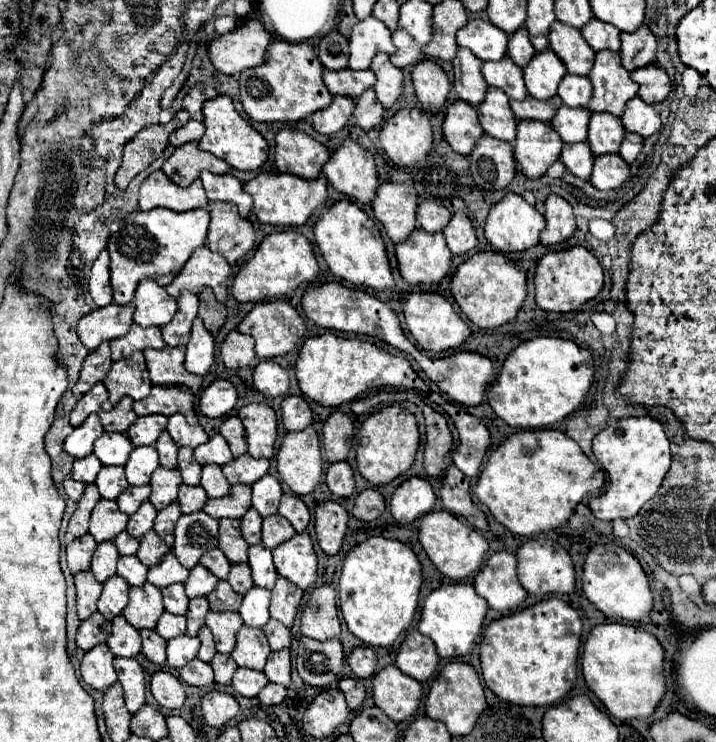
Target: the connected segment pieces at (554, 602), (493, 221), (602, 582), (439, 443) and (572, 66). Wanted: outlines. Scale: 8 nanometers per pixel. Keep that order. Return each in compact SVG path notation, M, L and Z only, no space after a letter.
M548 597L528 609L492 621L480 641L480 663L486 685L508 703L550 707L576 685L582 621L576 609L558 597Z
M508 193L500 203L496 203L490 209L484 231L486 231L488 243L496 251L500 251L500 253L518 253L518 251L526 251L526 249L540 243L540 233L542 233L544 225L546 225L546 219L536 207L526 203L520 195Z
M596 545L590 549L582 575L582 589L586 597L608 617L620 617L624 621L640 621L650 615L654 607L654 597L650 591L648 575L640 561L622 549L620 545Z
M424 401L416 403L426 417L426 445L424 445L424 469L428 477L438 477L446 467L446 455L454 447L454 439L448 421L442 413L434 411Z
M556 21L550 27L550 49L562 59L568 73L588 75L594 61L594 49L584 41L580 29Z

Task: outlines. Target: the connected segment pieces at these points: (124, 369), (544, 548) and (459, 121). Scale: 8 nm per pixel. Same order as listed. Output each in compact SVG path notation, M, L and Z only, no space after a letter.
M136 351L128 359L114 361L112 371L106 375L106 379L102 383L108 389L112 405L116 405L120 401L120 397L124 397L124 395L130 395L136 401L148 397L148 393L152 389L152 381L148 377L144 353Z
M530 539L526 541L518 553L518 565L520 565L520 583L524 585L524 589L532 595L540 595L540 597L546 597L546 595L552 595L552 593L574 593L576 589L576 571L574 571L574 563L572 563L572 557L568 555L568 551L556 543L556 541L550 541L550 539Z
M454 101L448 107L442 129L450 147L460 155L470 155L476 141L484 135L476 109L466 101Z

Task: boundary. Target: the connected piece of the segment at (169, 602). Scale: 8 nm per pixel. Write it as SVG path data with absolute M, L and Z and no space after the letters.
M174 583L162 589L162 597L164 597L164 607L168 613L174 615L186 615L188 611L188 597L184 593L184 585L182 583Z

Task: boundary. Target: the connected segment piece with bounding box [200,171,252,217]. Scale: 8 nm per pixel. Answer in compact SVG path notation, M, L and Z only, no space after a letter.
M202 171L200 179L206 189L208 201L226 201L234 203L242 217L248 217L252 211L252 197L244 191L244 183L234 175L214 175L210 171Z

